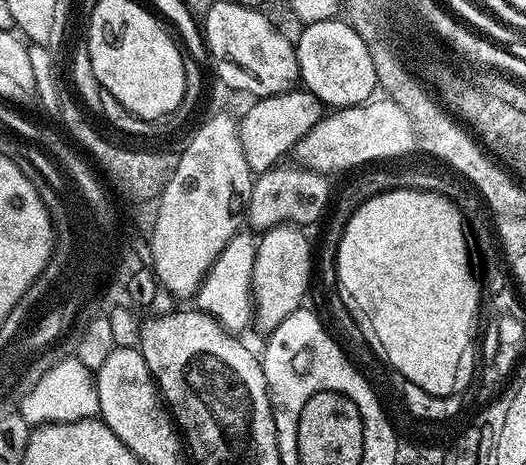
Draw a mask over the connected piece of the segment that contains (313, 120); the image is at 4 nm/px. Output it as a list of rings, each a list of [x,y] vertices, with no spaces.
[[[305,89],[283,91],[277,95],[265,95],[257,98],[256,103],[244,116],[239,116],[240,140],[246,153],[246,161],[253,173],[269,171],[281,162],[284,154],[291,152],[314,125],[323,119],[326,106],[314,92]]]

